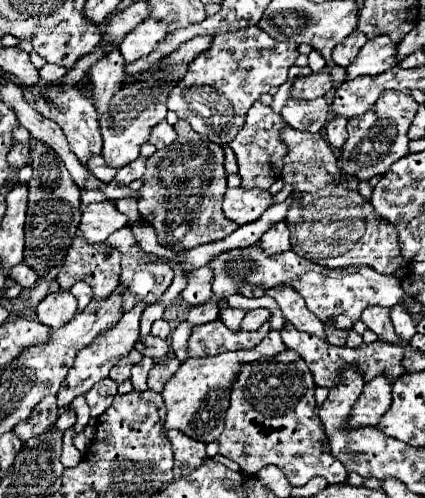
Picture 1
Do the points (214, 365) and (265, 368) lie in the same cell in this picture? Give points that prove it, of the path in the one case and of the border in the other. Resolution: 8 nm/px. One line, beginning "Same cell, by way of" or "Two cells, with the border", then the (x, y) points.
Two cells, with the border (217, 441), (224, 430), (224, 419), (230, 404), (231, 386), (236, 380), (240, 365), (260, 360), (261, 358), (276, 356), (286, 349)

